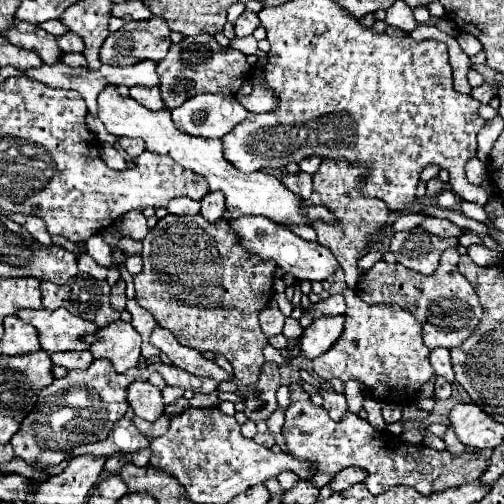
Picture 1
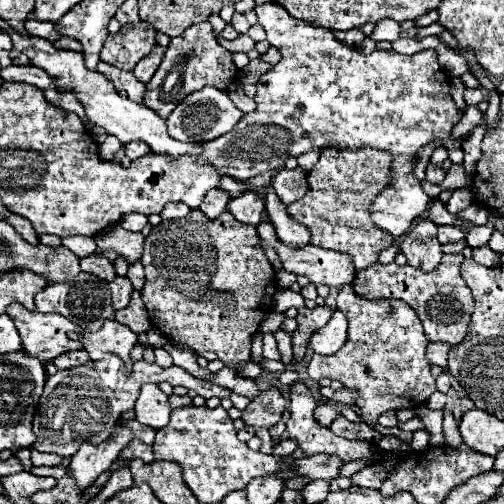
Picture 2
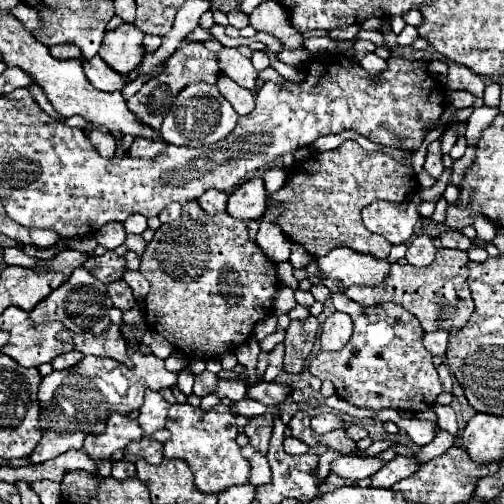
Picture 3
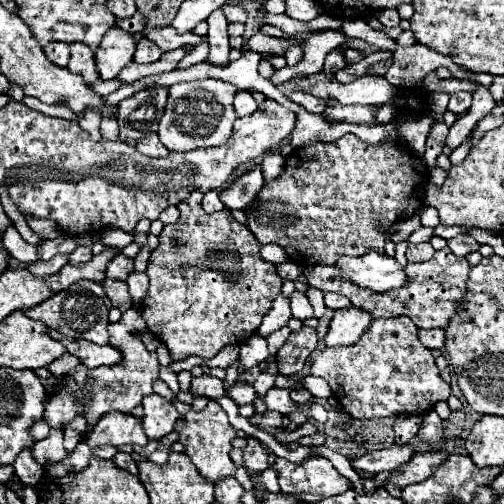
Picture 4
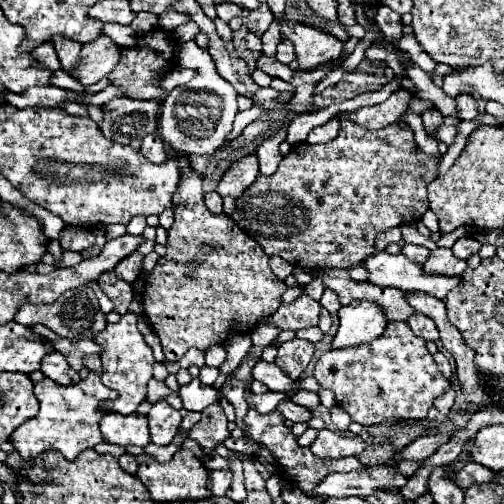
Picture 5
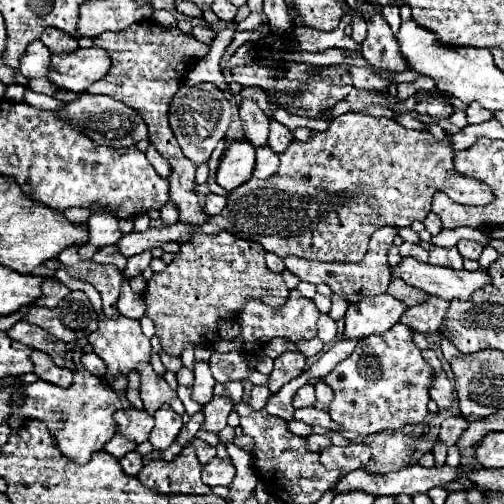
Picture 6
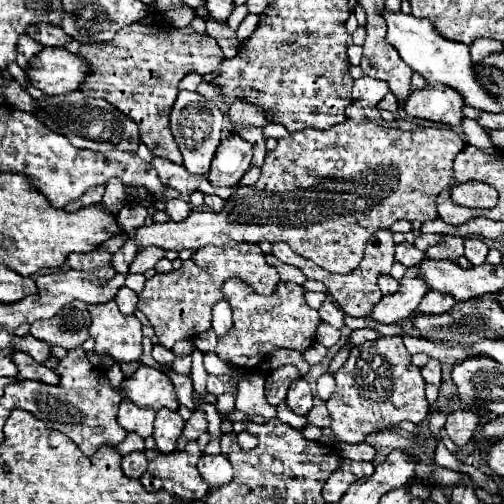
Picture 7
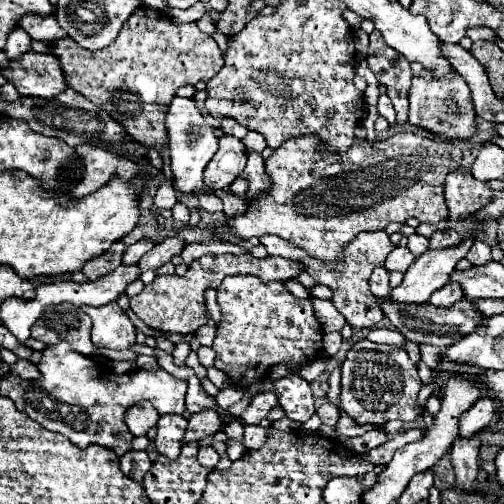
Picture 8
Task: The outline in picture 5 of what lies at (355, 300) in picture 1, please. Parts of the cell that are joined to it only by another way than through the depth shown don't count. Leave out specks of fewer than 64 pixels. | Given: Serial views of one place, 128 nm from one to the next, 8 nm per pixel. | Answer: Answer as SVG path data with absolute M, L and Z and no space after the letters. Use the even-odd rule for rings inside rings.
M324 290L324 294L322 294L322 298L320 298L320 304L328 310L328 312L338 312L340 310L340 300L338 300L338 296L336 296L336 292L332 292L332 290ZM390 322L380 338L352 348L333 349L322 354L314 368L314 378L322 388L330 388L336 394L338 406L350 414L352 422L358 424L380 424L394 420L422 420L432 408L434 398L442 396L450 388L450 380L438 372L438 366L432 354L426 348L426 342L420 340L406 322Z

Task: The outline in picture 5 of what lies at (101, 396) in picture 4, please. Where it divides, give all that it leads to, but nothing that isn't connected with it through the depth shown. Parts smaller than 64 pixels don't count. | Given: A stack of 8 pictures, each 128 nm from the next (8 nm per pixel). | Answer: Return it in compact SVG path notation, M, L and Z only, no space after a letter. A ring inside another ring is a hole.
M126 312L120 318L120 322L106 324L104 332L94 338L94 342L98 342L102 346L102 356L100 356L102 364L104 364L102 382L108 388L118 392L116 400L106 400L104 404L100 404L102 410L118 412L118 414L132 414L132 412L136 412L138 404L146 400L146 384L152 378L152 364L156 360L152 356L152 348L144 342L142 334L136 328L138 318L140 316L134 312Z

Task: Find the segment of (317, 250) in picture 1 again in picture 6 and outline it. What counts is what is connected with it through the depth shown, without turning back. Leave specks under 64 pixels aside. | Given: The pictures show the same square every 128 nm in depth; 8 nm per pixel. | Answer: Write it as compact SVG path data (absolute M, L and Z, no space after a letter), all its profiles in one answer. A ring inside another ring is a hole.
M402 258L400 264L390 268L392 278L402 278L406 284L428 292L442 300L468 300L474 290L488 284L488 274L480 268L476 272L452 270L444 266L430 266L416 258Z

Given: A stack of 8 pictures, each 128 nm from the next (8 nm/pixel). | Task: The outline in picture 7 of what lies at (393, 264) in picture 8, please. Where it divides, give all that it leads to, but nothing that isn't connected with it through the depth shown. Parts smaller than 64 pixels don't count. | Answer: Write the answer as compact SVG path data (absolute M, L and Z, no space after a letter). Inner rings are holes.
M402 242L402 244L396 244L396 260L402 262L404 266L416 266L418 262L424 260L424 252L420 252L414 244L408 244L408 242Z

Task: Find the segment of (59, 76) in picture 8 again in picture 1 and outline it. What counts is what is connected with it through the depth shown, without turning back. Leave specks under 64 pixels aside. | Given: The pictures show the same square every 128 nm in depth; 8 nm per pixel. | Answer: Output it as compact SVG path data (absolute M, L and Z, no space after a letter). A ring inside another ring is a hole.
M162 18L128 22L104 40L100 62L110 66L132 66L140 60L162 60L172 46L170 34L172 30Z

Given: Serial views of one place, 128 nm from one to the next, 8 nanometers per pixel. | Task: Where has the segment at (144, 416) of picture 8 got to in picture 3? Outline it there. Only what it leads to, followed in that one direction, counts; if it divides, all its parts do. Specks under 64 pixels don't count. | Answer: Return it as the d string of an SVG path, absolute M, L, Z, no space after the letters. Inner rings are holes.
M112 414L106 420L106 426L108 428L104 430L104 434L86 436L84 440L84 450L94 460L96 466L100 466L100 462L104 458L110 458L116 450L124 450L128 442L140 440L144 434L136 420L130 420L128 416L122 414Z

